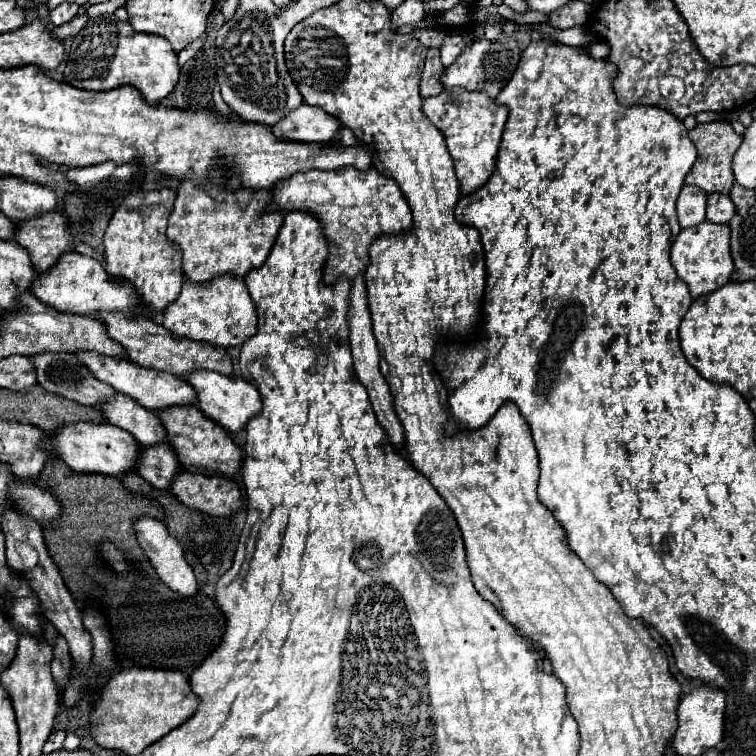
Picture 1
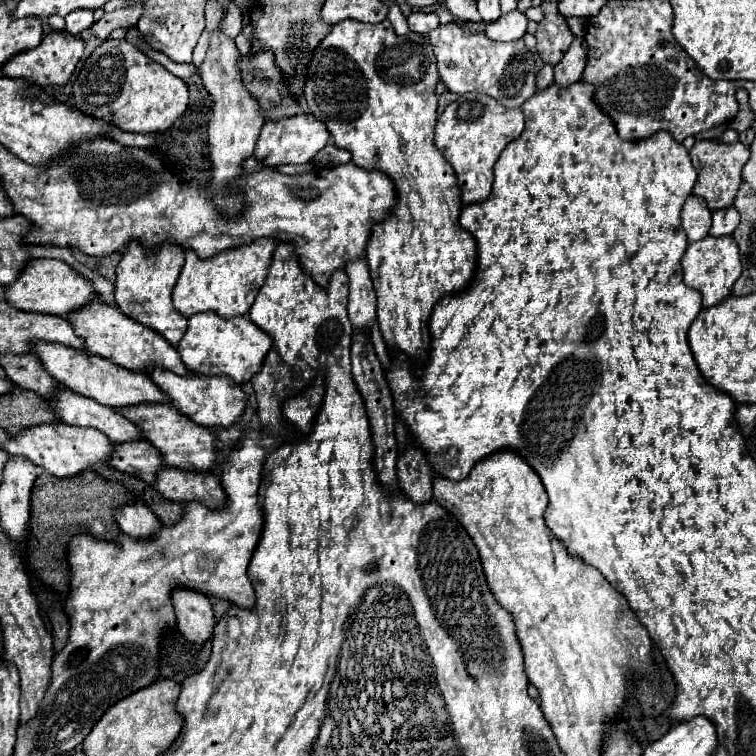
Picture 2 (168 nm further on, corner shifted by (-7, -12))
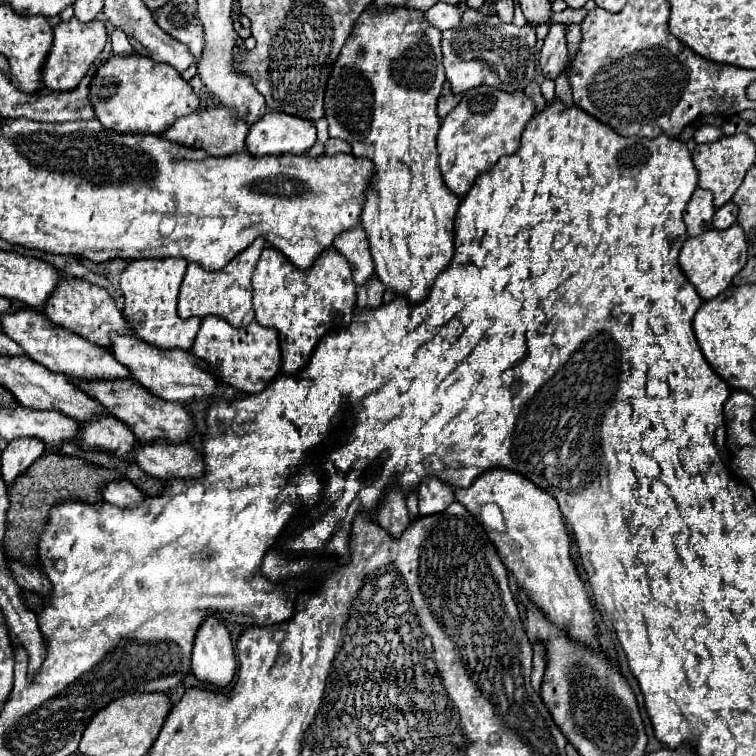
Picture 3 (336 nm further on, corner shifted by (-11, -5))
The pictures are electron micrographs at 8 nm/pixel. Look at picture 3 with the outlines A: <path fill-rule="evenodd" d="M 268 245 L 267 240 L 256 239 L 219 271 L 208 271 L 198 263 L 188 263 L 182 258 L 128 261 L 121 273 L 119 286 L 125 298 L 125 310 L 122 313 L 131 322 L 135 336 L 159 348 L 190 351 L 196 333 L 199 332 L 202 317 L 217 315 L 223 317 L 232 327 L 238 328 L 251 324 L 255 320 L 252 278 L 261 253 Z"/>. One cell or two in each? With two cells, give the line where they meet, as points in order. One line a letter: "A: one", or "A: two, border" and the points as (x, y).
A: two, border (188, 263), (180, 282), (176, 312), (183, 318), (194, 315), (200, 318)

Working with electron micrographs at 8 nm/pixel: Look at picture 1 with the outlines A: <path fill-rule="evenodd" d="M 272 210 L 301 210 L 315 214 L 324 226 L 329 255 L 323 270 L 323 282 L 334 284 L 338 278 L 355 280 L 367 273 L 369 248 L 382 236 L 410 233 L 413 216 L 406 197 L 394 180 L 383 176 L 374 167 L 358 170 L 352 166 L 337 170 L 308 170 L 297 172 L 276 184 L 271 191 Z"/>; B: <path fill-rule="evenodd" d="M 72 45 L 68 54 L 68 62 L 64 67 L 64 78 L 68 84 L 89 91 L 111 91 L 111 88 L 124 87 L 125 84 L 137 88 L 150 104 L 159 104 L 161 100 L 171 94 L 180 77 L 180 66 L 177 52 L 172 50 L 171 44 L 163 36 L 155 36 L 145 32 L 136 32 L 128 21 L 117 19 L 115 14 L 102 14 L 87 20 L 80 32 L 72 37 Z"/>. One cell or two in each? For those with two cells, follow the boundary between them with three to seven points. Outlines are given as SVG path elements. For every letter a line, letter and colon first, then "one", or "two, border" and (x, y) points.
A: one
B: one

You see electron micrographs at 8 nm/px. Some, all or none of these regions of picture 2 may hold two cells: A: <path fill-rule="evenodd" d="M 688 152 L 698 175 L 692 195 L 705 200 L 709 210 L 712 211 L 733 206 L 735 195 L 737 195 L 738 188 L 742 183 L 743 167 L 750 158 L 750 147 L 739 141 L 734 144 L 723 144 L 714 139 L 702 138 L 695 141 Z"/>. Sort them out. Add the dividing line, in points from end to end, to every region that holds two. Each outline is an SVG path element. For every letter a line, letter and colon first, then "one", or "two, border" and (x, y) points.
A: one

